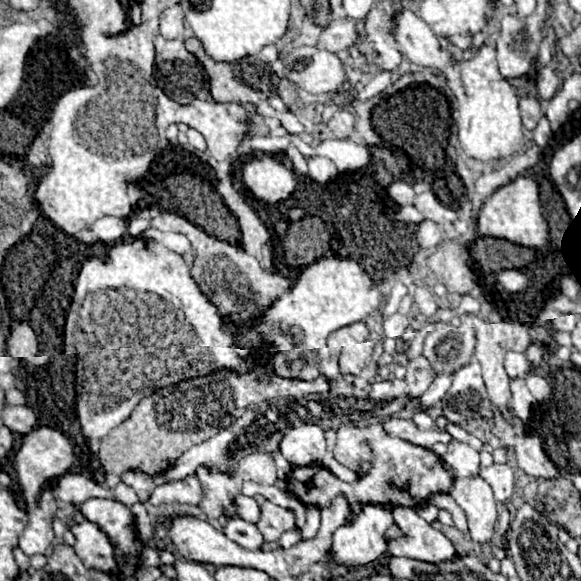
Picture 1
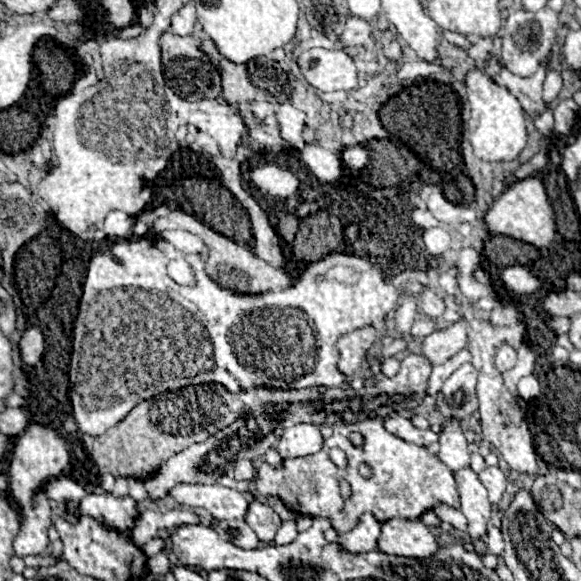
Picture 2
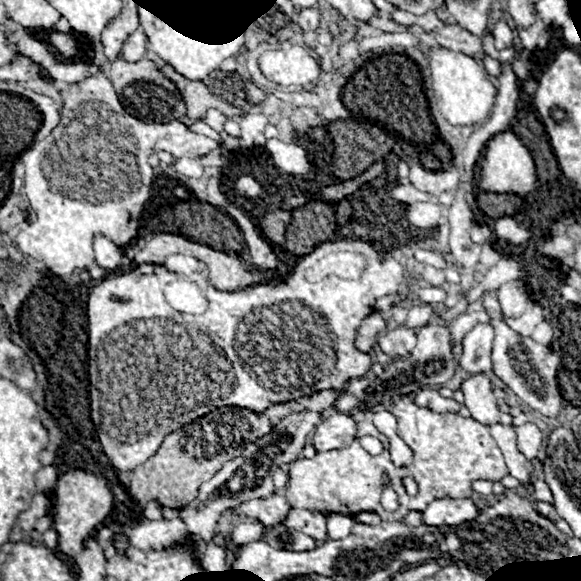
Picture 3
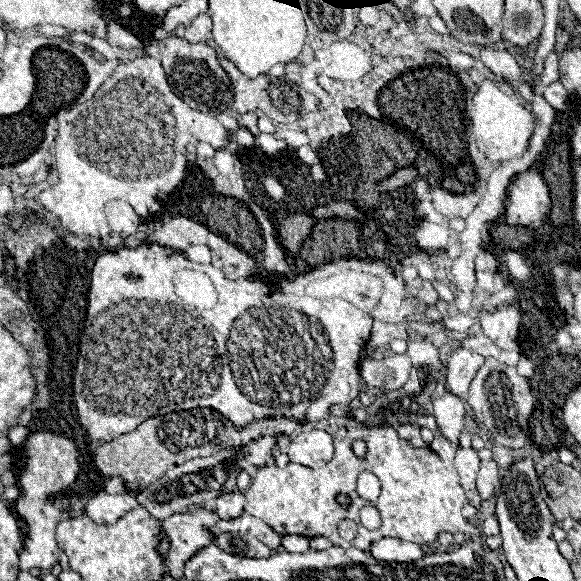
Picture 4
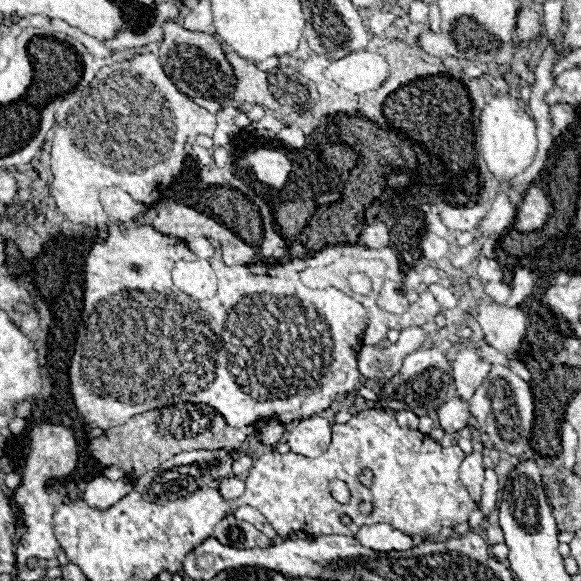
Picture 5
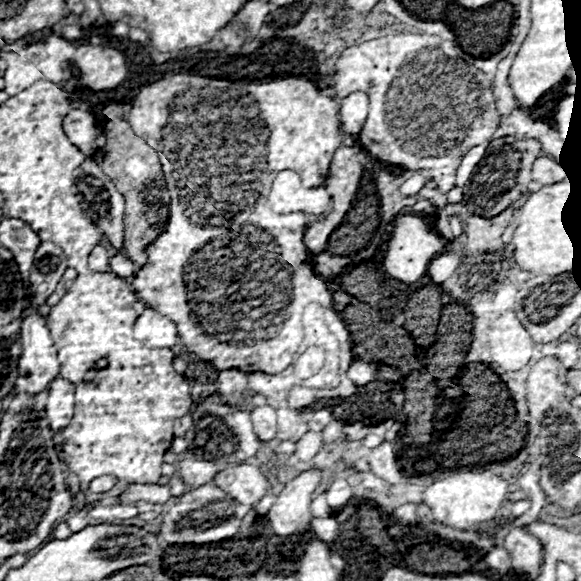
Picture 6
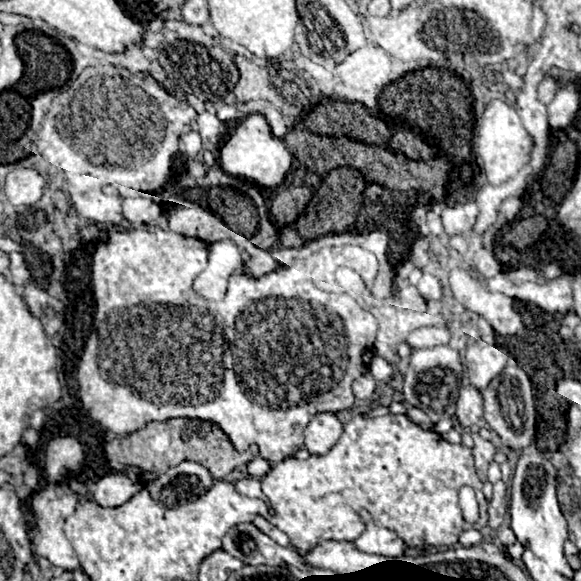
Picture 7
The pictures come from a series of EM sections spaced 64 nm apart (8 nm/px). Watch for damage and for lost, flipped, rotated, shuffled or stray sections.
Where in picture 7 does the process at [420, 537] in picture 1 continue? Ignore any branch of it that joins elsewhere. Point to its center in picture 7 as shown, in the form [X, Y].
[381, 541]

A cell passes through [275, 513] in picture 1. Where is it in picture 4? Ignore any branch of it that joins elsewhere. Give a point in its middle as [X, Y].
[249, 525]

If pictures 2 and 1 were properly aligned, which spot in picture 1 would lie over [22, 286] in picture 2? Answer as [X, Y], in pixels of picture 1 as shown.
[15, 287]

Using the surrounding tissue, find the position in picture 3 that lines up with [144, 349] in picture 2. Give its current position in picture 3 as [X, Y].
[159, 378]

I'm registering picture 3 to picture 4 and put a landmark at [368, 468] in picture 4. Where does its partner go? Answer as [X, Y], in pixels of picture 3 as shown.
[397, 438]

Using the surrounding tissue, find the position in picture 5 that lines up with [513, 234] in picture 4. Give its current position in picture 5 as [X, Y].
[517, 245]

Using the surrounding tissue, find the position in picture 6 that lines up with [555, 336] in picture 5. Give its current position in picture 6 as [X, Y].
[278, 562]

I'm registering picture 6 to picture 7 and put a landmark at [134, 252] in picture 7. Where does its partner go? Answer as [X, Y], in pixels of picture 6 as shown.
[311, 116]

